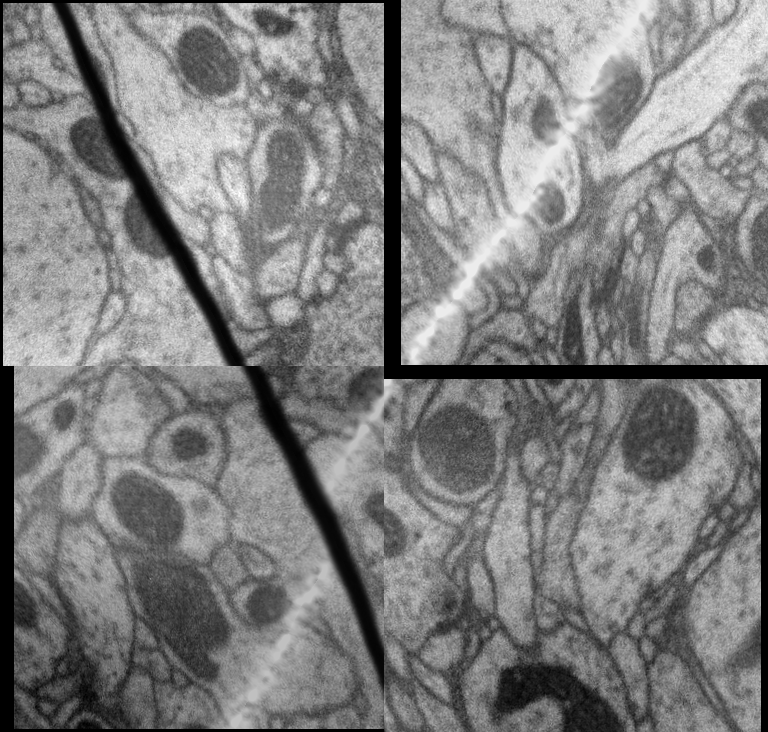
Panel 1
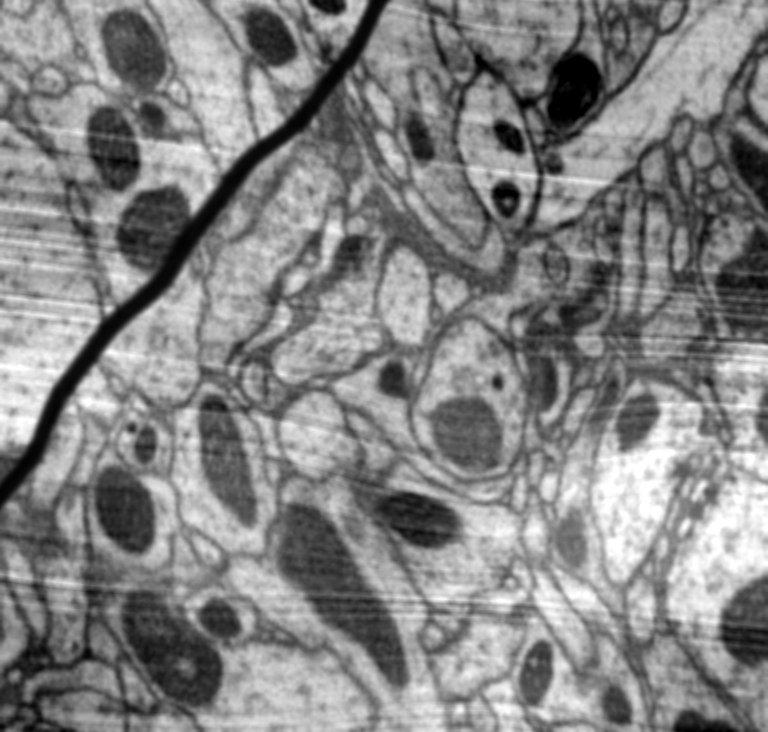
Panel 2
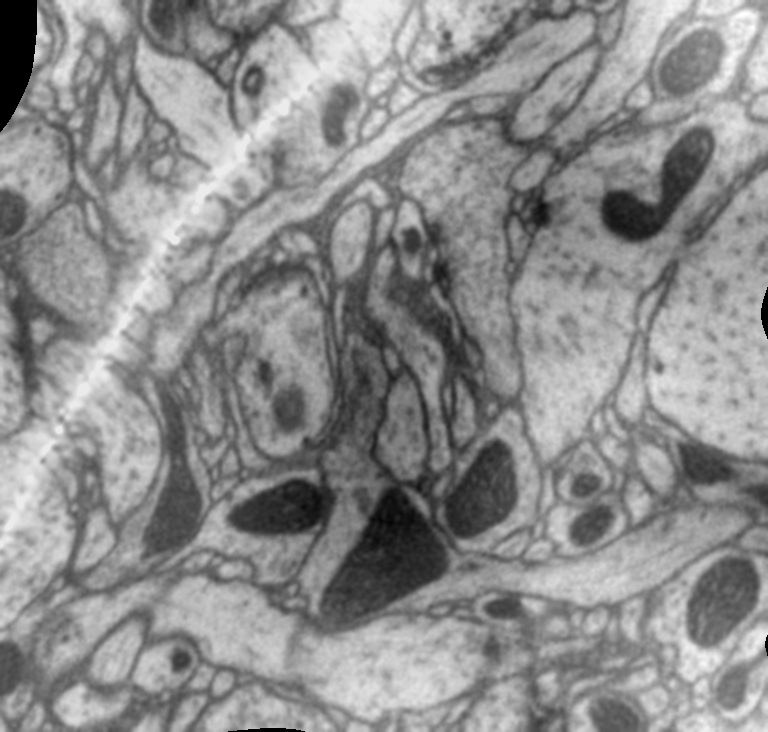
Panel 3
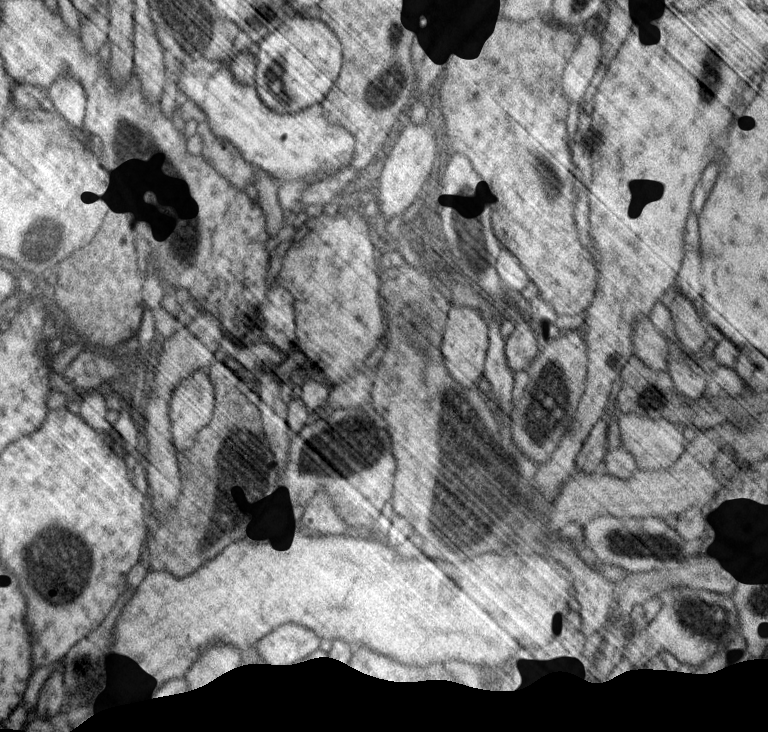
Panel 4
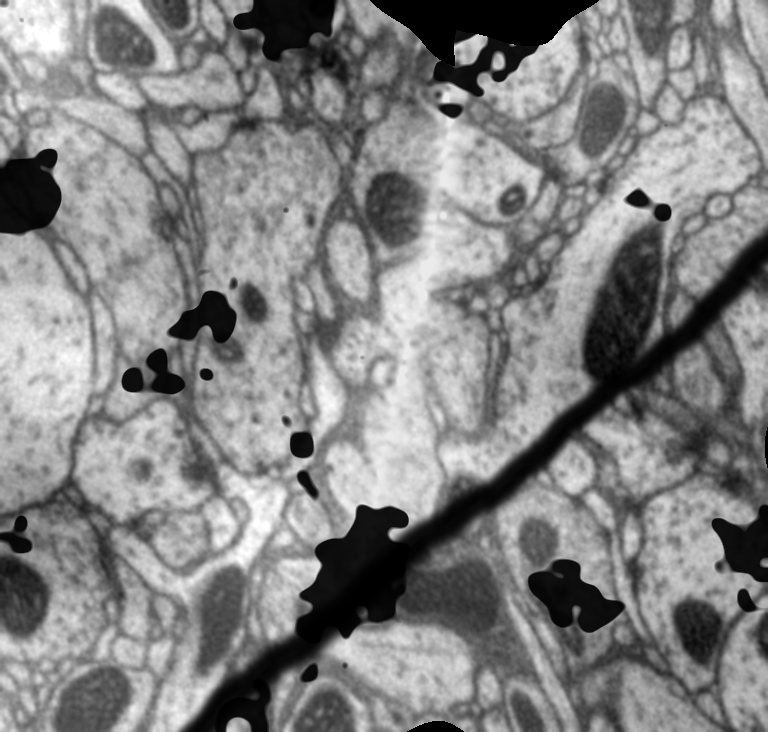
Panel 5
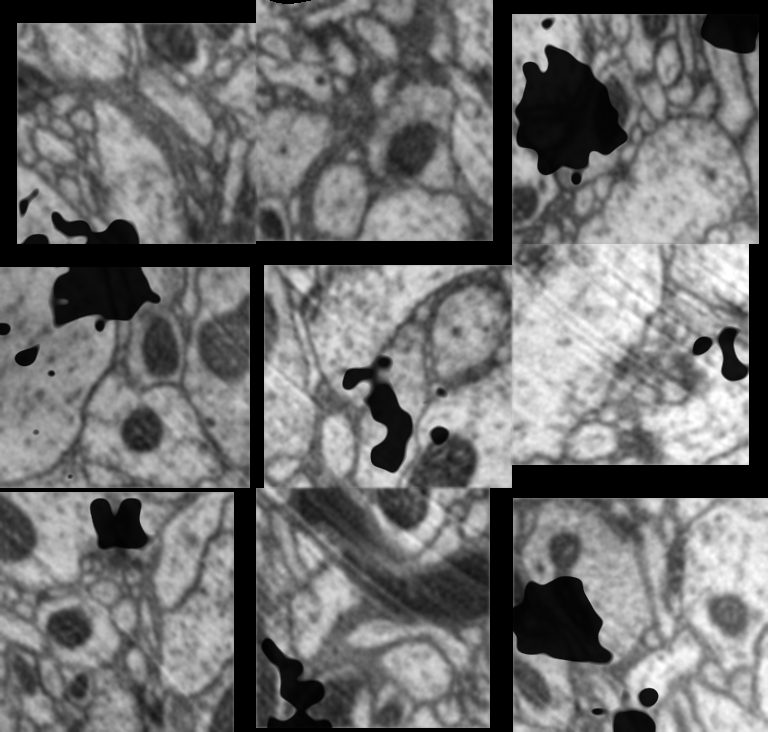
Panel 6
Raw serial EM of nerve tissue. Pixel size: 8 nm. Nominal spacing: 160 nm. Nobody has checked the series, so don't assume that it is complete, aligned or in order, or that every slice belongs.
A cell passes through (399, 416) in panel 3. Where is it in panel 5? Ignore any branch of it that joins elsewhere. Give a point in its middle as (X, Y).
(352, 485)

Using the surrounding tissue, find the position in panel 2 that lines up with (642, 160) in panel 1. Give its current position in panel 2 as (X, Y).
(606, 177)

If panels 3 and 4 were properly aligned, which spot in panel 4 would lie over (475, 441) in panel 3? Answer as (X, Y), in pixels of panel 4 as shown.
(529, 349)

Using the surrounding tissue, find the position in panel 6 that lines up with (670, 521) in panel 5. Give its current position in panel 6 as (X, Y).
(722, 522)

